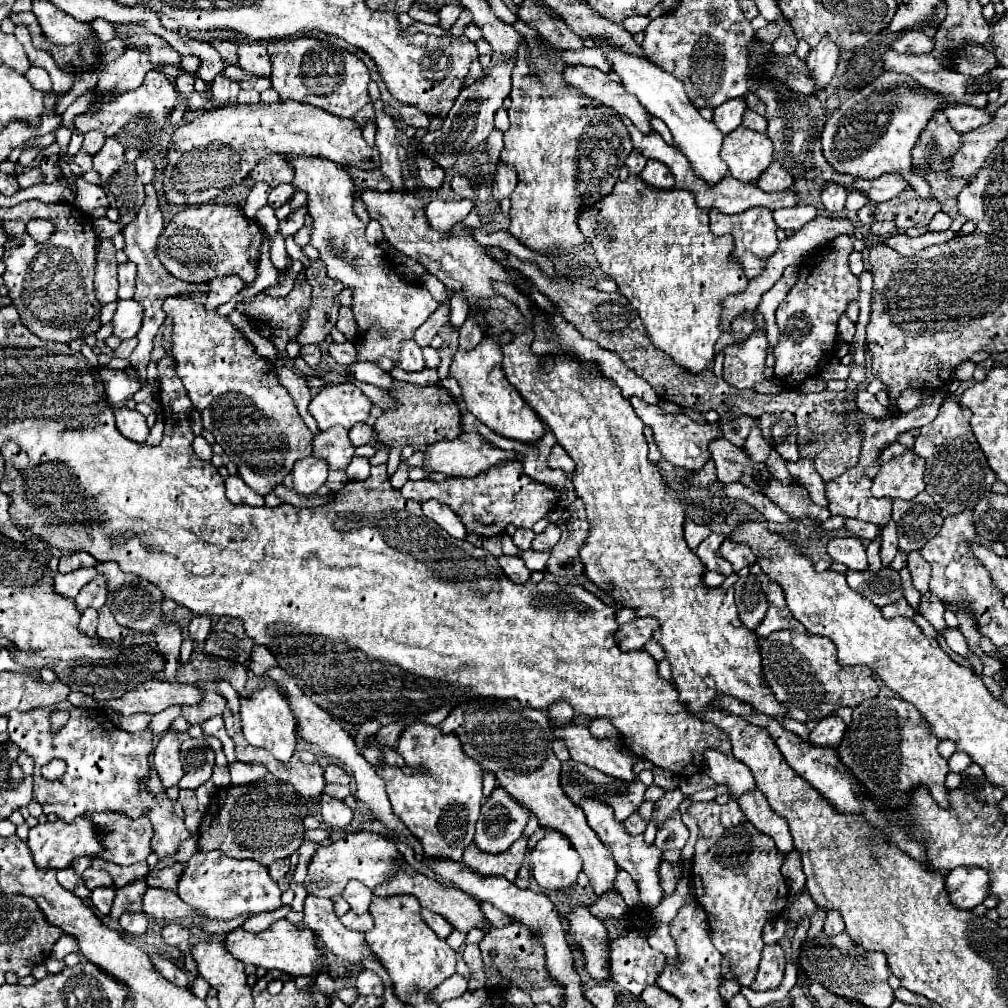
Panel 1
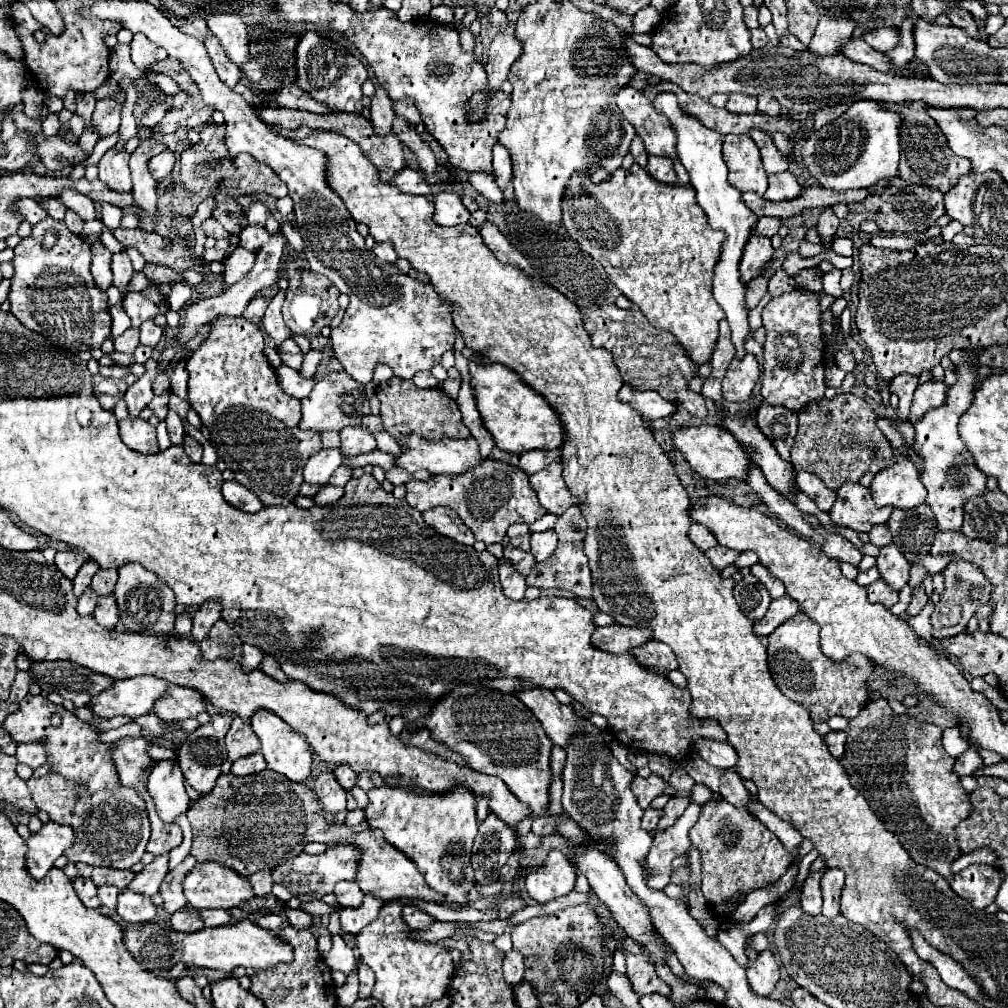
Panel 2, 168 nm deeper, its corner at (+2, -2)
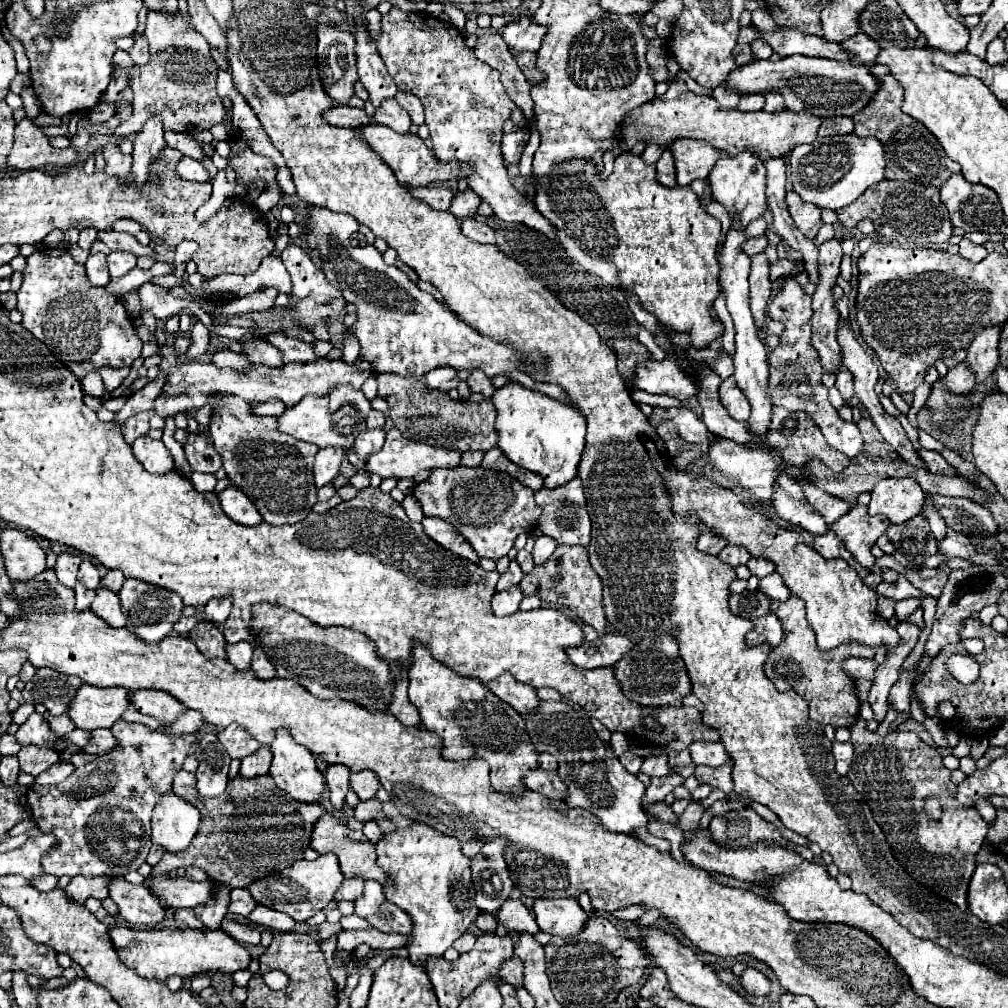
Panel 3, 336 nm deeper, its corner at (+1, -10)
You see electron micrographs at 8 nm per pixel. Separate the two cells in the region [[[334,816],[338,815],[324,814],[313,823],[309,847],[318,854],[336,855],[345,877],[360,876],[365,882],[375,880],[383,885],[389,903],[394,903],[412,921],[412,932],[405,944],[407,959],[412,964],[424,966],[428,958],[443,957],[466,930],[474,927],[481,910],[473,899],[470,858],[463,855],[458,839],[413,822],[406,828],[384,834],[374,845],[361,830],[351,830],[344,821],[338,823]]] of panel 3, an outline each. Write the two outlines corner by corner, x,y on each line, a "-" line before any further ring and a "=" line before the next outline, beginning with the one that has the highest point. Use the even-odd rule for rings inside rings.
336,813
324,814
313,823
312,836
310,841
311,848
315,849
318,854
332,853
336,855
339,861
341,873
345,877
360,876
363,881
375,880
385,885
388,883
387,875
379,867
377,862
377,853
375,845
368,840
361,830
351,830
346,827
344,821
336,821
=
413,822
406,828
384,834
375,847
378,865
388,879
383,885
384,896
412,921
412,932
405,944
407,959
414,965
424,966
428,958
443,957
466,930
474,927
481,913
473,899
470,858
463,855
460,841

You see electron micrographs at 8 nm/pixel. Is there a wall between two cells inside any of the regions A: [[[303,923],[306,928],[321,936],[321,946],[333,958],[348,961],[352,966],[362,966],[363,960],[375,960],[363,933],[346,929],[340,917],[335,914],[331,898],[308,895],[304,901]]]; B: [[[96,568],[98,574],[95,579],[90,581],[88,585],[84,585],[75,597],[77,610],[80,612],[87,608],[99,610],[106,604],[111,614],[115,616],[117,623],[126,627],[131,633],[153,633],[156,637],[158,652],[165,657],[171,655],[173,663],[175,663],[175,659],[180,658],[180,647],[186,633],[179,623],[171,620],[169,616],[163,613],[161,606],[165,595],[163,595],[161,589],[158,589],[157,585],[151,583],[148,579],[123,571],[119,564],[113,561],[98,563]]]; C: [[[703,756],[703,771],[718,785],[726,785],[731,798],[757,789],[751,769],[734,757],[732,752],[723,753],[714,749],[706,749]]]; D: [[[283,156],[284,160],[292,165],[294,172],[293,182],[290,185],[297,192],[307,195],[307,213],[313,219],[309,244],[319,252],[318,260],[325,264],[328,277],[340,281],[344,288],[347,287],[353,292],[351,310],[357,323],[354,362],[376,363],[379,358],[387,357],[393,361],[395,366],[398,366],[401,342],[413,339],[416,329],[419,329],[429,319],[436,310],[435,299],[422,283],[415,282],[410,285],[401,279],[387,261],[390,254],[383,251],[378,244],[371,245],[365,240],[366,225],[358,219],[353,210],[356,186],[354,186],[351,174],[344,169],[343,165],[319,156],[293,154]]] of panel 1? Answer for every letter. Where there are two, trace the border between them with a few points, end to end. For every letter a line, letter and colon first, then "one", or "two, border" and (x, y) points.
A: one
B: two, border (98, 574), (105, 578), (107, 585), (106, 603)
C: one
D: one

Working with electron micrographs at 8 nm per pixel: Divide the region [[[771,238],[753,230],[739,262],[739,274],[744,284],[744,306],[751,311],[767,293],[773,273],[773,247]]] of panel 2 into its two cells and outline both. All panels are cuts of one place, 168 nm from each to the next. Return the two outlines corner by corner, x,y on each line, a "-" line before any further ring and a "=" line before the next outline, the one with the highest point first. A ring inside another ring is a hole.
755,229
751,232
739,262
739,274
743,284
752,281
762,272
764,264
773,258
774,250
771,244
770,237
758,234
=
774,259
768,260
768,263
764,264
762,272
758,274
752,281
744,284
744,306
751,311
754,307
757,307
759,301
763,299
765,293
767,293
767,287
769,285
769,279
771,279
771,273
773,273

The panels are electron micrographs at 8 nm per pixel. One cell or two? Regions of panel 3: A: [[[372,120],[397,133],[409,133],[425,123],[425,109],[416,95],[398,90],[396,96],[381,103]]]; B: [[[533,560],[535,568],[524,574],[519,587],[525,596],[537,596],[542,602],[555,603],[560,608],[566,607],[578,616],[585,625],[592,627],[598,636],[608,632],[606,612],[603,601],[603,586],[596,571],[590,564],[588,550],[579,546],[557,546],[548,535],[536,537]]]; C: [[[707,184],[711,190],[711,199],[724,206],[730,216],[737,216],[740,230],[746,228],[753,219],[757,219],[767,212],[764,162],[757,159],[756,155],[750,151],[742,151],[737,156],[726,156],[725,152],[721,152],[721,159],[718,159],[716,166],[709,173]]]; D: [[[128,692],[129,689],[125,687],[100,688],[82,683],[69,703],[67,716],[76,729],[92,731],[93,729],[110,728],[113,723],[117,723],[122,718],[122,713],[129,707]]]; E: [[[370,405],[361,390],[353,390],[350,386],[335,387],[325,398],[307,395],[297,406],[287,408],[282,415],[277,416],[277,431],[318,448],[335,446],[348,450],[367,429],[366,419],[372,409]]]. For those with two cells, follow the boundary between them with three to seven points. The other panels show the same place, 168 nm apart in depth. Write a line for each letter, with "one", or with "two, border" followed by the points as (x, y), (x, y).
A: two, border (395, 96), (395, 100), (406, 111), (413, 126)
B: two, border (557, 546), (545, 562), (535, 566)
C: one
D: one
E: one

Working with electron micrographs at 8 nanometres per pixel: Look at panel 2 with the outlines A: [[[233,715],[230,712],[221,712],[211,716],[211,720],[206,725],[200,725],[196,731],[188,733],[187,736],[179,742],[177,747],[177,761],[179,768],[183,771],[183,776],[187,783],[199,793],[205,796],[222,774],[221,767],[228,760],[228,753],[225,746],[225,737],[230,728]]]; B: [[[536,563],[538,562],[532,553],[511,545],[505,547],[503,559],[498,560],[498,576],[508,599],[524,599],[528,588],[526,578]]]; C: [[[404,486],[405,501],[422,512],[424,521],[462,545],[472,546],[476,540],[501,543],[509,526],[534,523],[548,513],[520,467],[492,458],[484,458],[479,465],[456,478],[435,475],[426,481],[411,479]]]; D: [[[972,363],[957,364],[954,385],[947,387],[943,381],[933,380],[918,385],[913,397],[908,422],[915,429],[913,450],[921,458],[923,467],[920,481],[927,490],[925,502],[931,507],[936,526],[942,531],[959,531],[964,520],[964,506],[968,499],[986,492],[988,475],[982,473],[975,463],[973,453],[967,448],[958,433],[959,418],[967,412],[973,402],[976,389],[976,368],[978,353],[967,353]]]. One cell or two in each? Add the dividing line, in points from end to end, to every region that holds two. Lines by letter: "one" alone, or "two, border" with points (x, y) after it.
A: one
B: two, border (503, 559), (510, 561), (525, 578)
C: two, border (422, 512), (438, 505), (448, 506), (470, 530), (475, 540)
D: two, border (948, 387), (945, 391), (944, 401), (938, 407), (931, 408), (921, 420), (913, 424)

